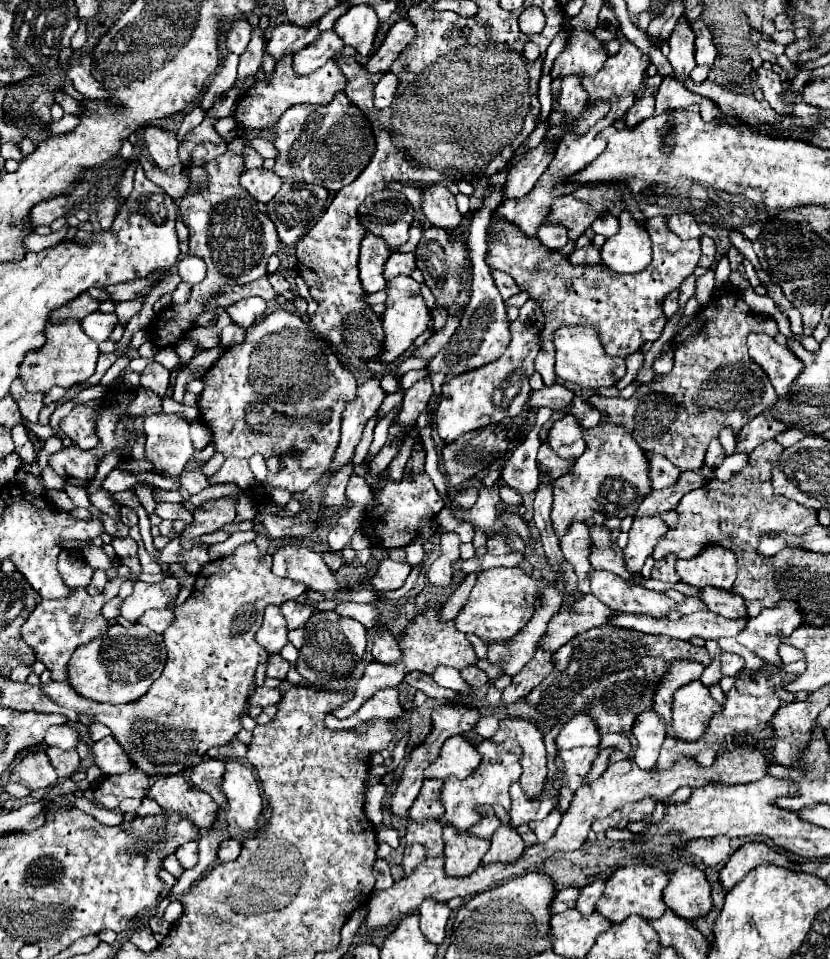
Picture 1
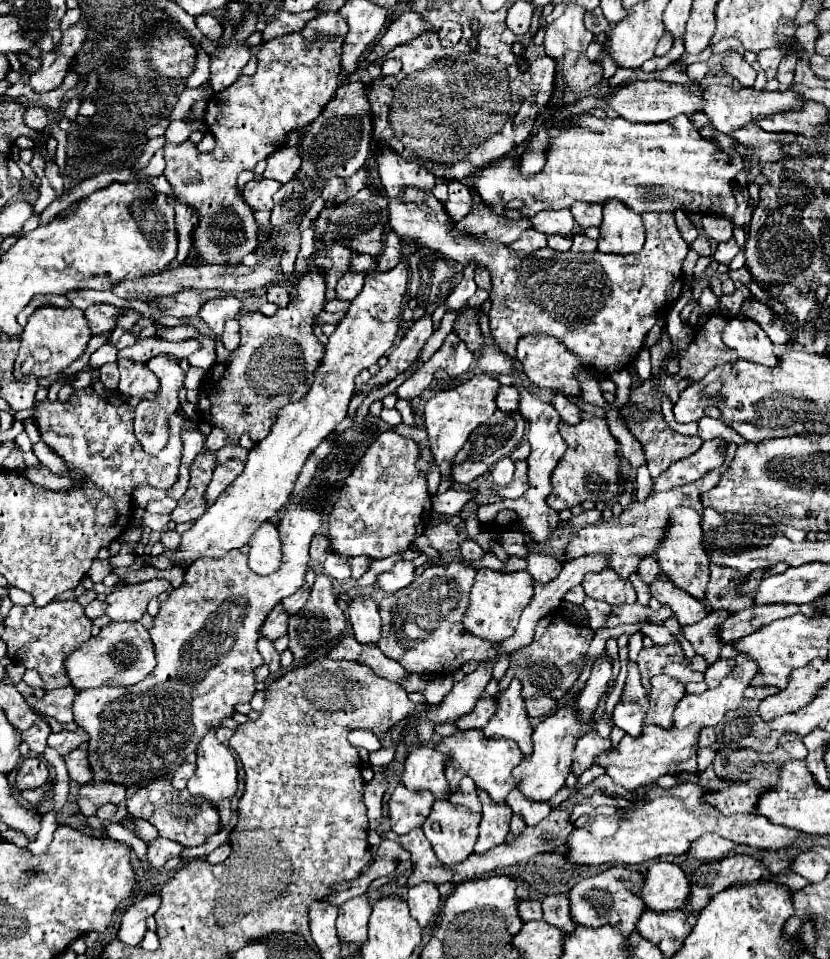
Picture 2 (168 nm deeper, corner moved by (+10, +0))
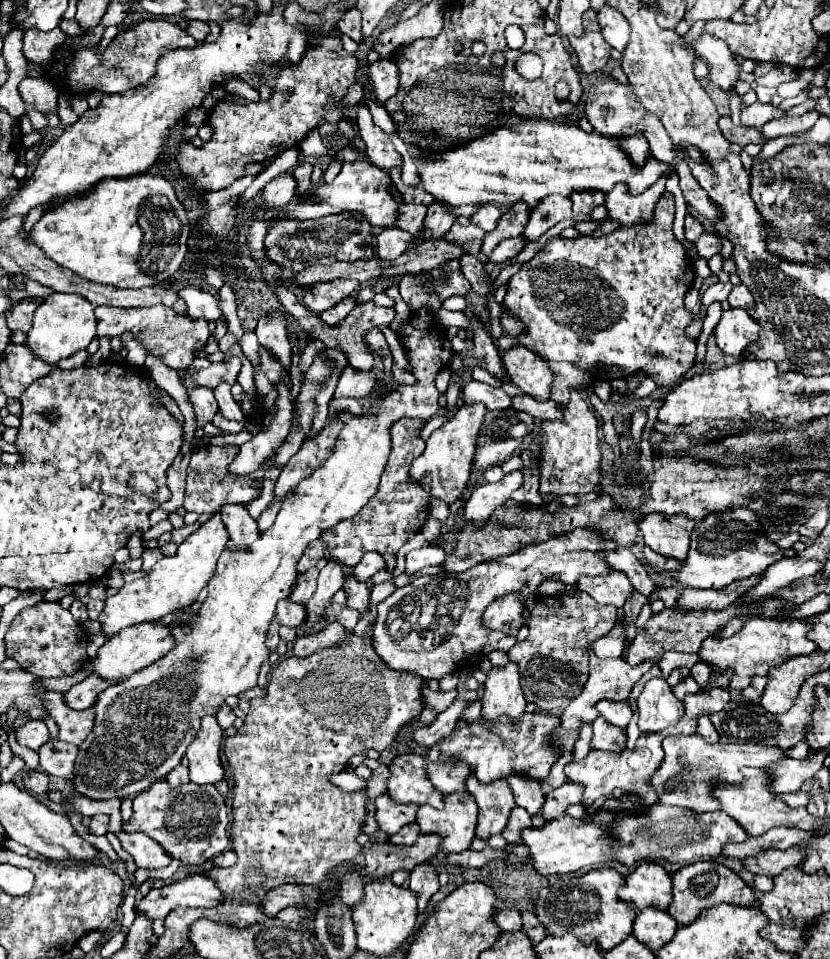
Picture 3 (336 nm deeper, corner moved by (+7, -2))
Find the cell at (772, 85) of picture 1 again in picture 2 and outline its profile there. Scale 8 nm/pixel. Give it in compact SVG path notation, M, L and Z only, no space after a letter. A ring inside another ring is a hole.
M730 53L724 61L724 71L732 77L736 77L744 87L752 87L756 81L756 71L752 71L752 65L740 55L740 53Z

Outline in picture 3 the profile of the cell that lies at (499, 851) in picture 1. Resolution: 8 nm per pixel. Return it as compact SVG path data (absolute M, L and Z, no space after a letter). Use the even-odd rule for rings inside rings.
M471 773L469 779L465 781L465 785L467 785L467 791L475 797L475 801L479 805L475 833L481 839L501 833L507 827L511 809L515 807L513 793L511 793L507 779L497 779L493 783L481 783L475 777L475 773Z

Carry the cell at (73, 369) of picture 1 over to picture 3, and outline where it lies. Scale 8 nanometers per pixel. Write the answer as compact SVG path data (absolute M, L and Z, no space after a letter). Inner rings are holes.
M53 293L43 299L43 303L35 309L33 327L29 331L29 347L39 359L47 363L59 363L73 353L87 349L87 345L97 337L97 323L95 323L95 305L75 293Z

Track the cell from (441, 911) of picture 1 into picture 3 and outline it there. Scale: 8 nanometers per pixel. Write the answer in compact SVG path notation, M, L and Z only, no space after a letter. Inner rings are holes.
M429 863L415 865L409 875L409 889L417 895L417 909L423 911L427 907L427 901L431 899L431 895L439 891L435 867Z

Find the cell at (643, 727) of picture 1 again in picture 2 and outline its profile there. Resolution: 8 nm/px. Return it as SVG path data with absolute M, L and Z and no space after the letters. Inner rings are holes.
M628 661L628 679L622 697L614 707L614 725L624 729L630 737L640 737L648 707L648 693L640 683L638 667L636 663Z

